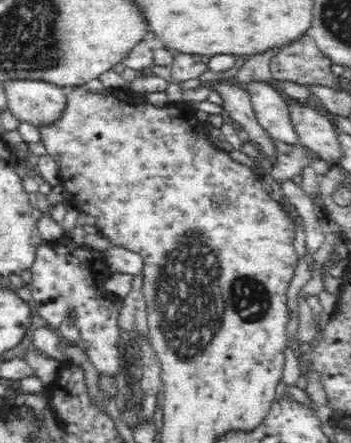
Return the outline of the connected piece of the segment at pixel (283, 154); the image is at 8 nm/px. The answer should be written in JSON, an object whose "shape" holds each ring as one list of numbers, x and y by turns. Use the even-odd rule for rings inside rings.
{"shape":[[272,141,271,145,276,146,276,163,272,165,268,177,274,180,277,190,279,190,279,184,282,181,291,180,294,175,300,174,302,169,309,165,309,153,311,153,311,157,319,157,304,146,290,147,288,144,281,144,279,141]]}

